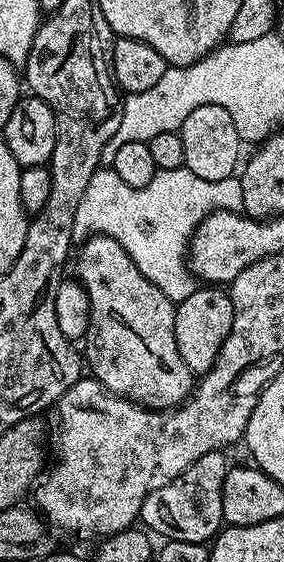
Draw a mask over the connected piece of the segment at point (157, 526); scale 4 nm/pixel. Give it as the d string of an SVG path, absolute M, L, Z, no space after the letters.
M209 452L190 466L184 481L185 492L189 496L154 494L146 498L141 507L140 523L150 533L158 532L165 540L200 544L212 541L223 527L223 478L227 478L231 467L223 452Z

